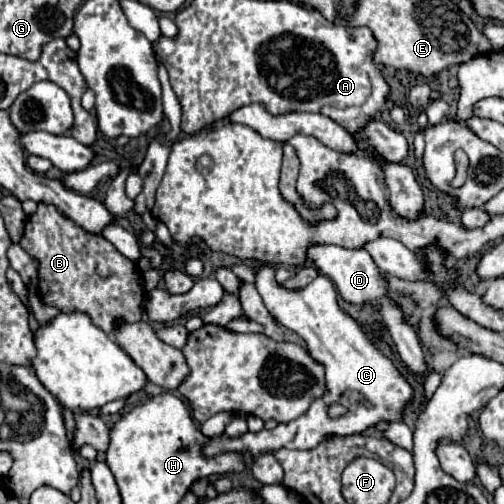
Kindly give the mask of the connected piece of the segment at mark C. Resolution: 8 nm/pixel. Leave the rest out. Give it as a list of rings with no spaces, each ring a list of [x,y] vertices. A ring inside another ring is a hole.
[[[261,266],[257,270],[255,286],[275,320],[279,320],[285,328],[297,332],[305,342],[311,358],[325,366],[325,388],[327,392],[313,400],[309,410],[289,424],[279,424],[273,430],[261,430],[259,434],[247,432],[241,438],[229,438],[225,434],[211,438],[205,446],[205,456],[221,454],[223,450],[235,452],[275,452],[279,448],[297,448],[309,450],[325,442],[331,436],[351,436],[363,434],[367,428],[377,426],[379,422],[401,422],[403,410],[413,398],[413,386],[405,380],[405,376],[395,368],[395,364],[383,356],[371,340],[361,332],[357,322],[347,316],[337,304],[337,290],[333,282],[319,274],[311,284],[301,290],[285,290],[273,280],[273,268]],[[341,404],[347,408],[343,416],[331,418],[329,406]]]

